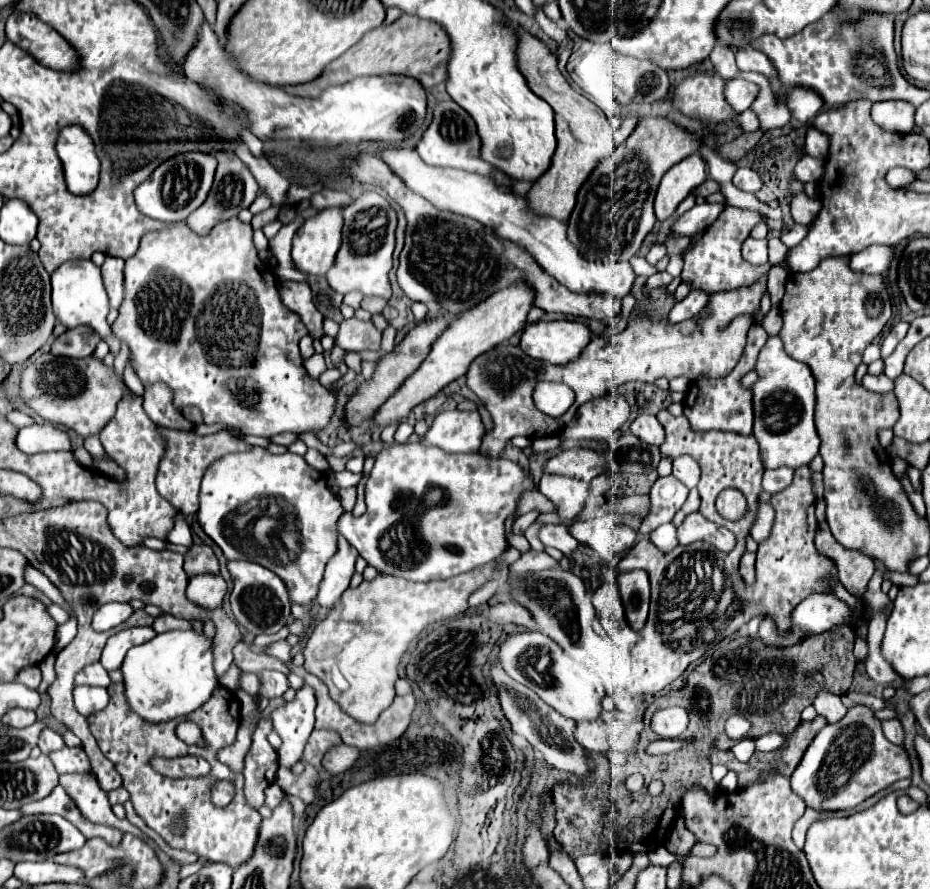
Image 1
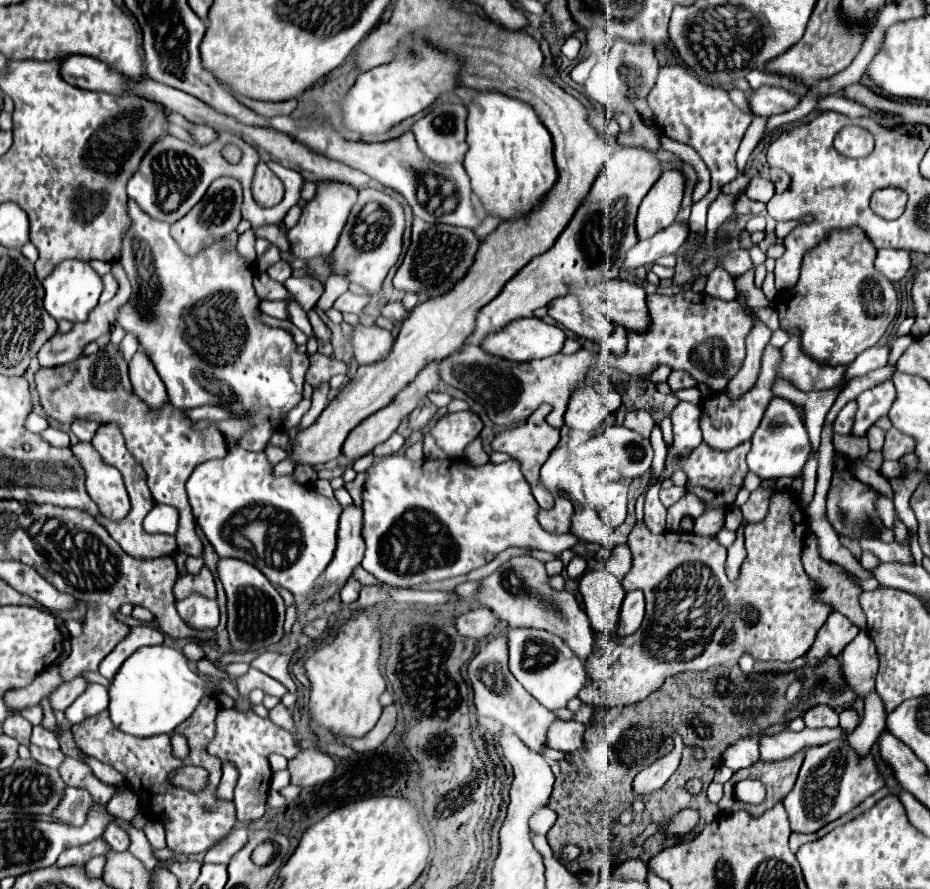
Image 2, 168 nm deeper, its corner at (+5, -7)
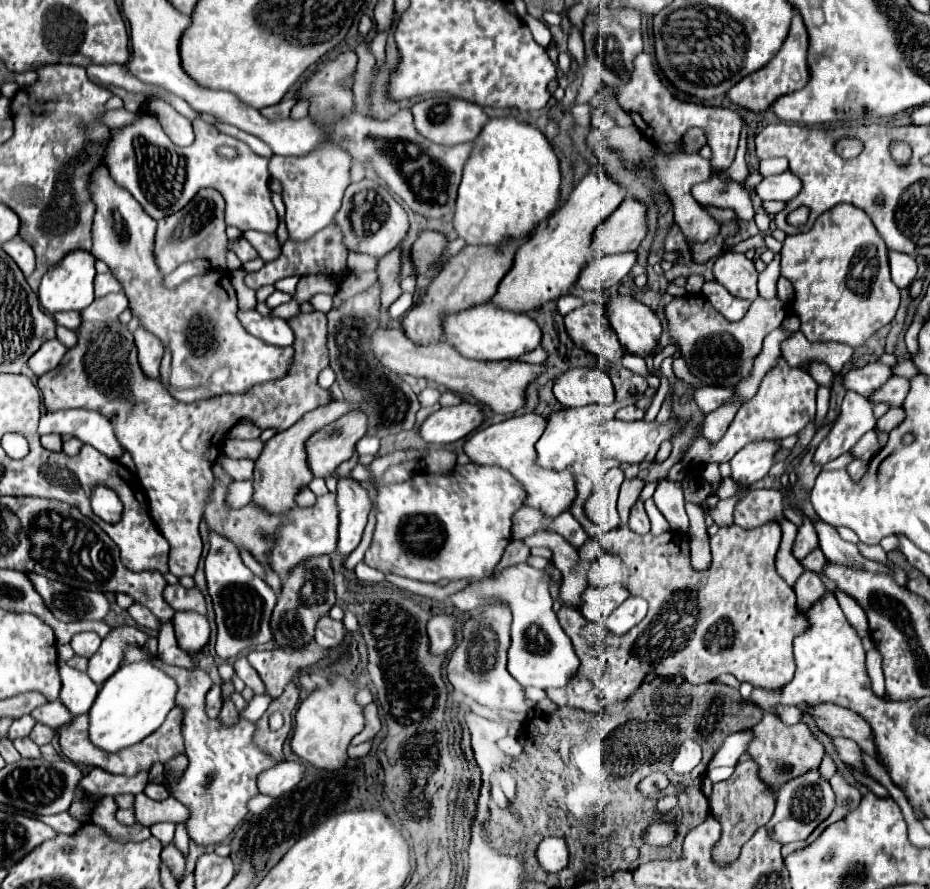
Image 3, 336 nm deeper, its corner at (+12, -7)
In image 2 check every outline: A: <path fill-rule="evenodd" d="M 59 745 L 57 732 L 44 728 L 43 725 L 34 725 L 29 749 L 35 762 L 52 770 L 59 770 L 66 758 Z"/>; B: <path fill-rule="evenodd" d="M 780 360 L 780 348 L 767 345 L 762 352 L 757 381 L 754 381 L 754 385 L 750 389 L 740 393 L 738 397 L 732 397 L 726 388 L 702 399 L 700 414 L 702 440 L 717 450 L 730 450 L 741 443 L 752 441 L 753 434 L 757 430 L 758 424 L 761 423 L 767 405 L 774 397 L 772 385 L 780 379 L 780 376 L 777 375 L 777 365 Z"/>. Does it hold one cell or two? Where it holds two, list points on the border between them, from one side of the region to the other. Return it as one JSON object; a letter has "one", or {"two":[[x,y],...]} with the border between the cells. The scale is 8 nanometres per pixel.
{"A":{"two":[[30,744],[48,749],[59,749]]},"B":"one"}

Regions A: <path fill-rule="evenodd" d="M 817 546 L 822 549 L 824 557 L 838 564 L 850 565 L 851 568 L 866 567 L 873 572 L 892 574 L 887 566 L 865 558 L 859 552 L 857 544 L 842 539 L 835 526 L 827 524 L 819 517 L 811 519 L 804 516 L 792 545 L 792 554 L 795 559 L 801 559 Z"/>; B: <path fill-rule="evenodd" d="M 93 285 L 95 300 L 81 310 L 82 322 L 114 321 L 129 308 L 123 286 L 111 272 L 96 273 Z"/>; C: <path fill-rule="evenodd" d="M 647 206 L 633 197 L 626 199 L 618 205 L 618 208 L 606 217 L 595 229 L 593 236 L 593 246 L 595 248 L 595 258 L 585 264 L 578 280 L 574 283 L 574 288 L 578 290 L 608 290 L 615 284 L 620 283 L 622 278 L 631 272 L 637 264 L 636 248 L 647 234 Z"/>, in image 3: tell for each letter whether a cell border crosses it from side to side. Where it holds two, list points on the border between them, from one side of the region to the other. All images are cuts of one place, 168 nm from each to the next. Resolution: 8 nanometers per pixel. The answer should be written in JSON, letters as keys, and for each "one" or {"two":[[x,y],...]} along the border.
{"A":{"two":[[811,519],[810,522],[816,532],[818,545]]},"B":{"two":[[123,291],[110,292],[95,298]]},"C":{"two":[[635,251],[623,251],[595,257]]}}

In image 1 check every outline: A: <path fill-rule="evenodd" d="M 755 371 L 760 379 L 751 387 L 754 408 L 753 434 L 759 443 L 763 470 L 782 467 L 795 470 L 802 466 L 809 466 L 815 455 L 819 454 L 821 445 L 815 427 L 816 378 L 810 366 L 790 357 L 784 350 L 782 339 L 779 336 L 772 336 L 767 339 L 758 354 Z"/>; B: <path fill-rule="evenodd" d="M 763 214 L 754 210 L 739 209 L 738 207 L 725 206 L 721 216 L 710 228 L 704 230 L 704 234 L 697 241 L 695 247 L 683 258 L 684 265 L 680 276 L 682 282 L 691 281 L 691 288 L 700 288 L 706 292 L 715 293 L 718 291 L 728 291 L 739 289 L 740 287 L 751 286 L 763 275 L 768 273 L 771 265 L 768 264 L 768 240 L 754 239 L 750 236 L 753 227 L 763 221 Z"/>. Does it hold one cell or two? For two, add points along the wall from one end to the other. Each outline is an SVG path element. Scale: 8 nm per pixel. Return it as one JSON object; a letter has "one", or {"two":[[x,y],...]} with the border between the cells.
{"A":"one","B":{"two":[[749,235],[740,247],[741,256],[752,264],[767,263]]}}

